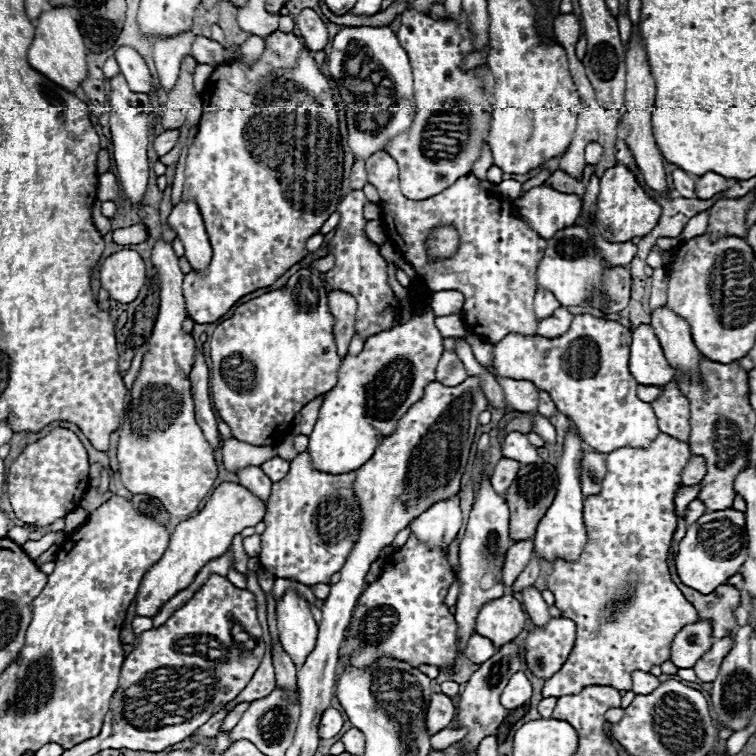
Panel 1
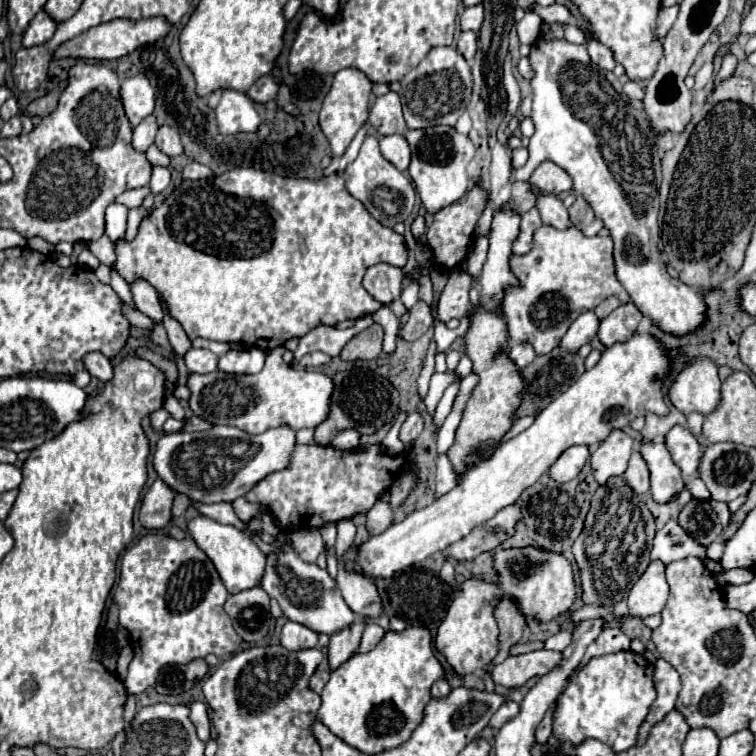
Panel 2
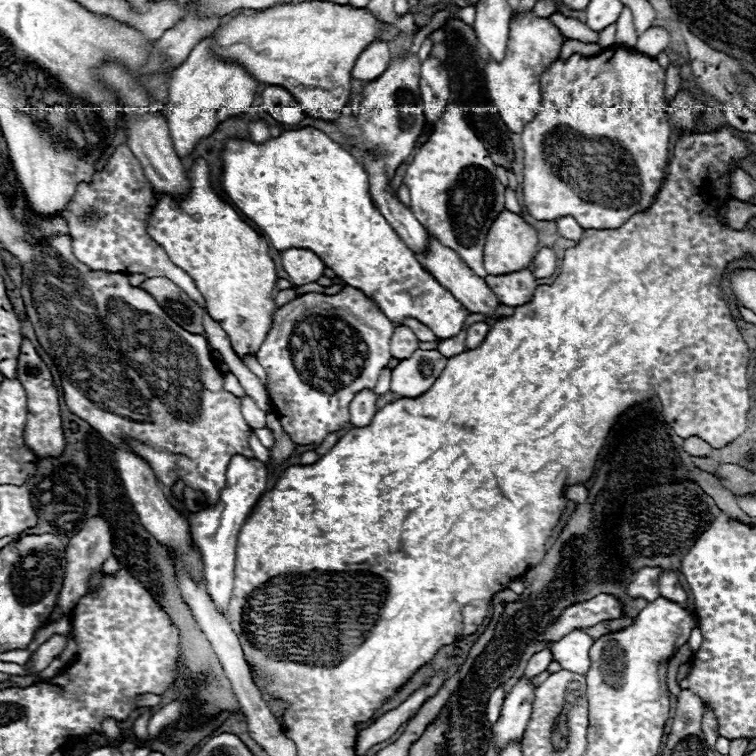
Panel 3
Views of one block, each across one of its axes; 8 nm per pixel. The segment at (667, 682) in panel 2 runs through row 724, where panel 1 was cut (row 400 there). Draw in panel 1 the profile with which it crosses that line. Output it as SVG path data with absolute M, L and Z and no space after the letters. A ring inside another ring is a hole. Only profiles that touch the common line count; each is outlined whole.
M638 386L636 392L638 392L638 398L640 398L640 400L652 402L652 400L656 400L656 398L660 396L662 388L660 388L660 386Z

